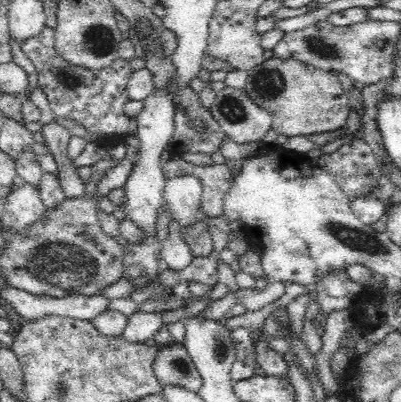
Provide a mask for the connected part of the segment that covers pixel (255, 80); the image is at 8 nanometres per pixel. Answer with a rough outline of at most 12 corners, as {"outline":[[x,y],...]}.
{"outline":[[269,58],[246,94],[285,137],[345,126],[338,76]]}

